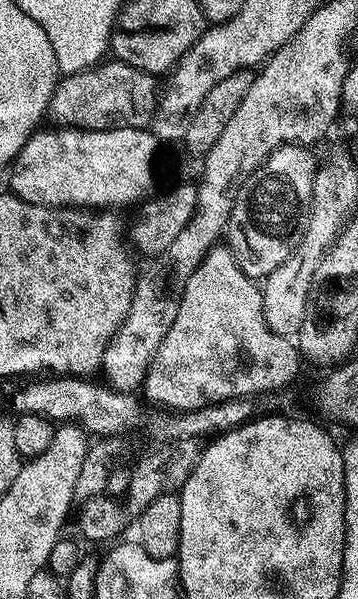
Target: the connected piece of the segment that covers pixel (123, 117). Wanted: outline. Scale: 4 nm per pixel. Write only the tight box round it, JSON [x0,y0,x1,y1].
[47,59,158,129]

